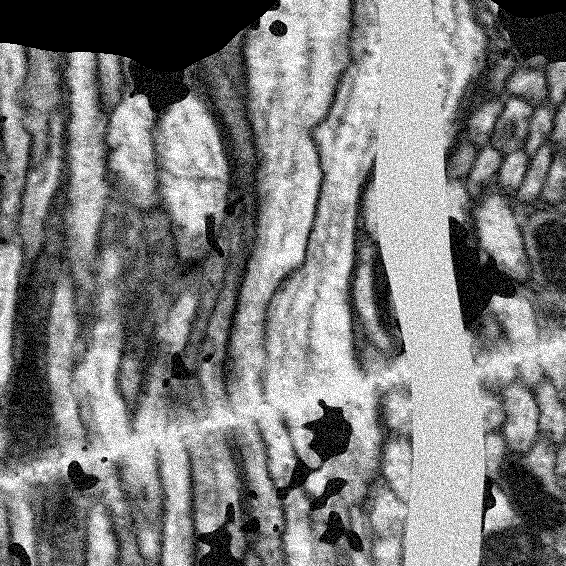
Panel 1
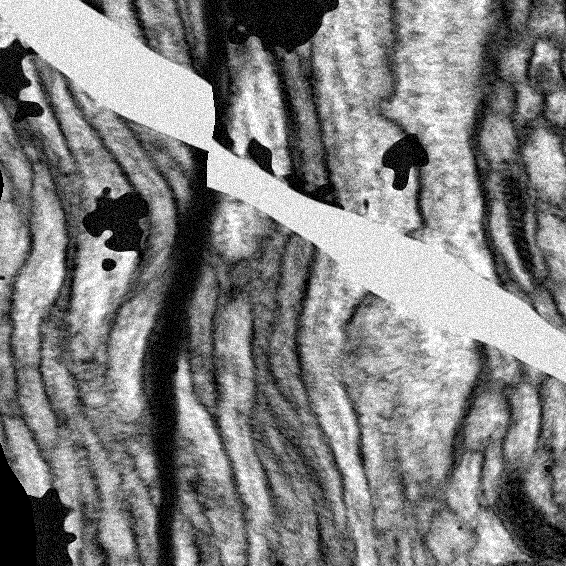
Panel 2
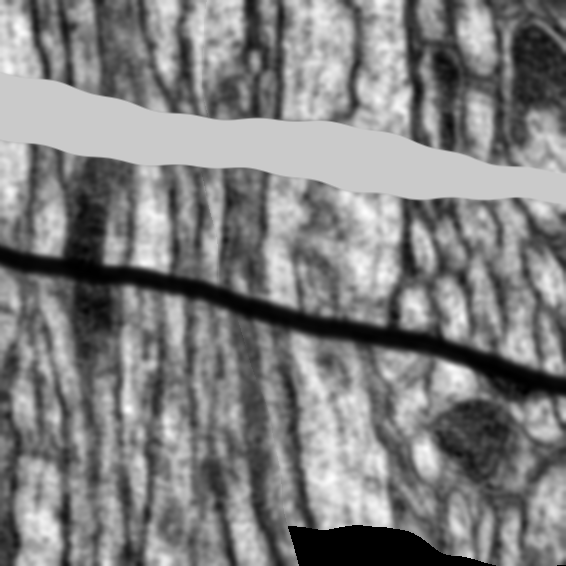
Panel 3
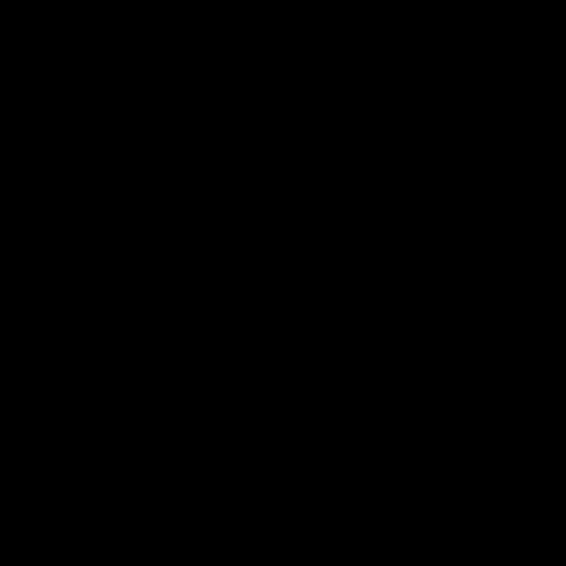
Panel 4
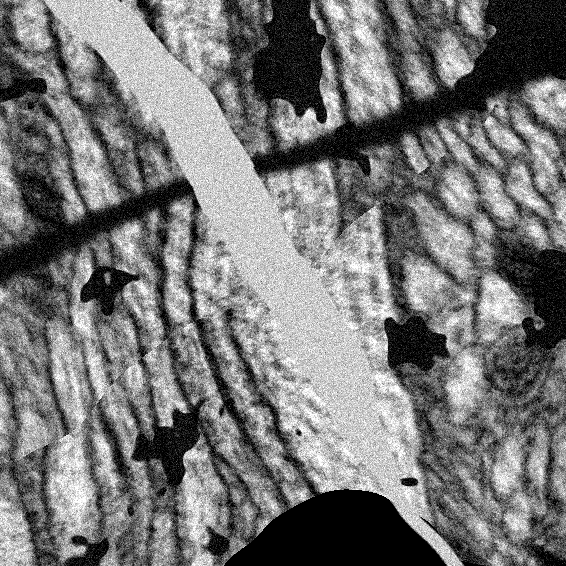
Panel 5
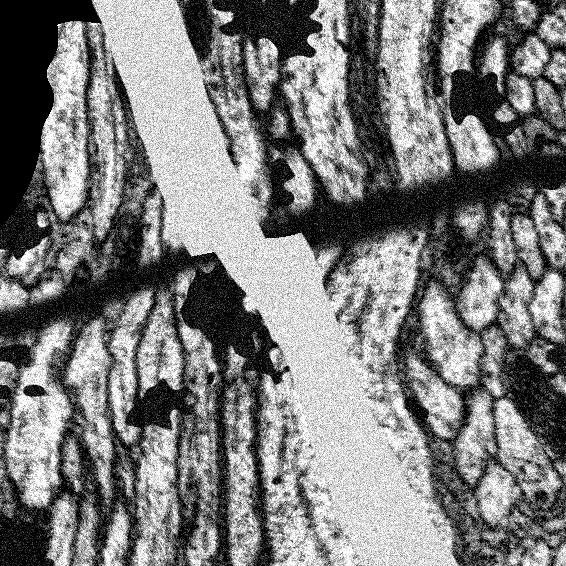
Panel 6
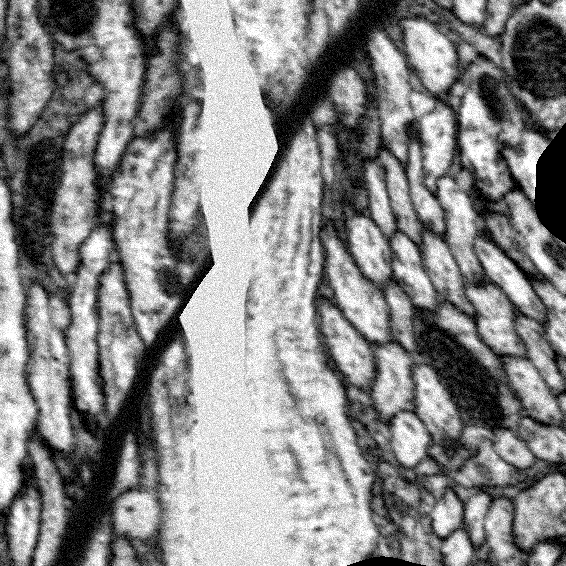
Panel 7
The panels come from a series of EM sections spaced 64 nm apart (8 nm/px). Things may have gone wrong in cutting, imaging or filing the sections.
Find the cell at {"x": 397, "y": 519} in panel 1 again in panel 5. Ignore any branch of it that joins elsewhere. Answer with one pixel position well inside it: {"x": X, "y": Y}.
{"x": 428, "y": 290}

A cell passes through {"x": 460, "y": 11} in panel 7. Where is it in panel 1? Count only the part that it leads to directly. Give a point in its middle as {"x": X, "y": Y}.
{"x": 514, "y": 168}

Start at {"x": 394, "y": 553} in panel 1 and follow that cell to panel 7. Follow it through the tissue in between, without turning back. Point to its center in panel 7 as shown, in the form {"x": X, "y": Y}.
{"x": 394, "y": 392}

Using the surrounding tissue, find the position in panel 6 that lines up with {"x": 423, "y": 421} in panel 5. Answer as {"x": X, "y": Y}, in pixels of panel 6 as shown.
{"x": 460, "y": 543}

